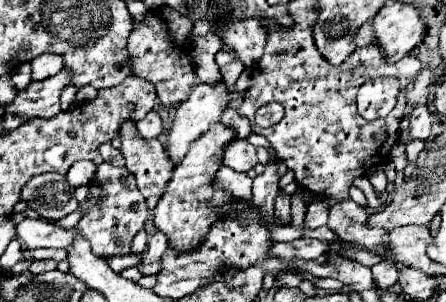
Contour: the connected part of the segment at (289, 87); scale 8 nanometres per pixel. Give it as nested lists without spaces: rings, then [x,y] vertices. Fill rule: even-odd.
[[[307,21],[295,23],[287,31],[267,33],[269,37],[267,37],[265,53],[257,61],[255,69],[251,69],[251,85],[249,85],[249,91],[245,93],[243,105],[239,107],[237,113],[245,115],[251,121],[251,129],[255,133],[261,133],[267,137],[267,141],[275,149],[279,161],[283,161],[295,173],[295,181],[303,189],[323,195],[331,201],[331,205],[335,205],[349,197],[349,187],[351,187],[353,177],[367,175],[369,167],[373,167],[375,163],[381,163],[387,149],[397,141],[397,127],[399,127],[399,119],[403,117],[403,113],[399,117],[389,113],[385,119],[365,121],[357,113],[357,107],[355,107],[355,97],[357,97],[359,85],[363,85],[367,79],[373,79],[373,77],[397,77],[401,81],[401,85],[407,87],[419,73],[421,61],[413,53],[409,53],[403,59],[399,59],[397,63],[391,63],[391,61],[387,61],[387,57],[383,55],[383,51],[377,45],[367,45],[367,47],[357,47],[349,55],[349,59],[345,59],[341,65],[335,67],[317,51],[311,33],[313,33],[313,23],[307,23]],[[269,101],[281,103],[285,107],[285,117],[277,125],[263,129],[263,127],[255,125],[255,111]]]

